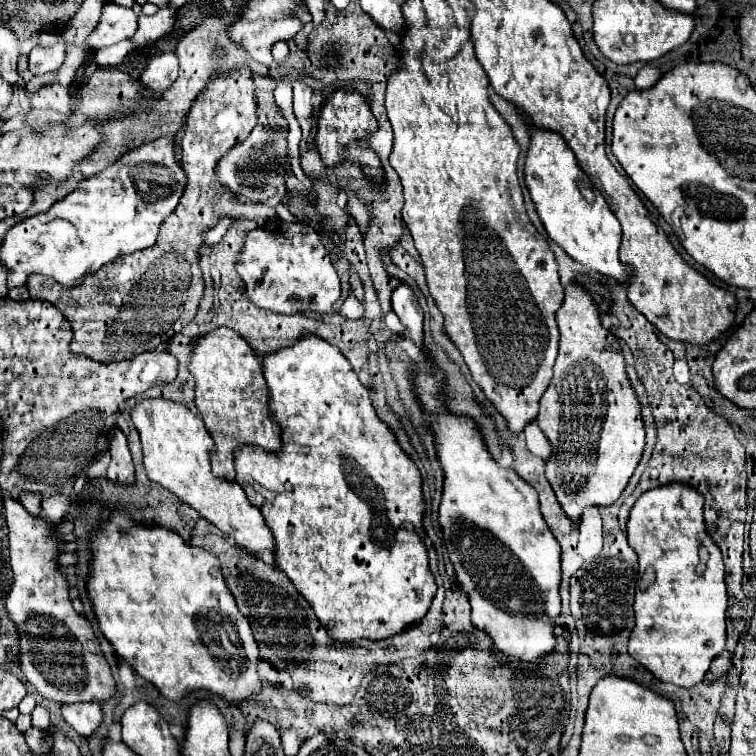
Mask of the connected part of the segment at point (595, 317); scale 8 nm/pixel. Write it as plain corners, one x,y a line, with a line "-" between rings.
574,282
566,286
562,308
556,312
560,328
560,352
554,364
554,378
540,398
536,424
552,444
552,456
546,462
546,478
570,520
578,522
588,506
612,504
626,488
644,450
644,424
638,398
624,370
624,356
618,340
602,326
596,302

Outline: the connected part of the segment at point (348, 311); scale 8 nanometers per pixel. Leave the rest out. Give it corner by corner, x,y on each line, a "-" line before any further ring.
348,296
348,300
344,300
340,308
340,316
344,316
346,320
358,320
364,316
364,306
356,300
356,296

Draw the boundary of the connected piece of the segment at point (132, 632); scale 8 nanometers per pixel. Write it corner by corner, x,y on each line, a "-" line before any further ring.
128,512
108,514
102,530
92,536
94,560
90,564
88,594
100,622
100,630
114,646
116,654
130,664
138,676
158,688
168,700
182,700
194,690
208,690
230,704
254,698
262,690
258,678
260,650
256,646
250,622
240,614
236,600
222,576
220,560
204,548
186,544
176,532
162,526
144,526
132,520

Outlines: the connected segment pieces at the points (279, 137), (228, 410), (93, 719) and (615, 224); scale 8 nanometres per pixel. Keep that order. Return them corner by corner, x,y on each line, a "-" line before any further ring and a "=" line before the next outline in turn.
258,124
248,138
244,138
240,144
228,150
228,156
218,162
216,166
216,178
224,188
230,190
234,198
242,196
244,200
264,204
272,198
278,198
286,190
286,172
290,170
288,160
288,142
286,132
278,126
262,126
=
218,328
196,340
190,372
196,376
196,408
216,442
216,450
212,452
212,472
216,478
236,480
234,450
242,446
260,446
272,452
280,450
280,426
270,418
262,360
240,334
230,328
=
98,702
66,704
62,706
62,714
66,722
84,738
90,738
102,724
102,708
=
518,108
524,124
530,132
530,146
524,164
526,186
530,190
536,212
548,232
548,236
578,264
600,272
606,278
628,282
630,268
618,260
620,246
620,222
608,208
604,196
592,184
592,180
578,166
572,150
566,148
566,142
560,134
536,128
532,120

